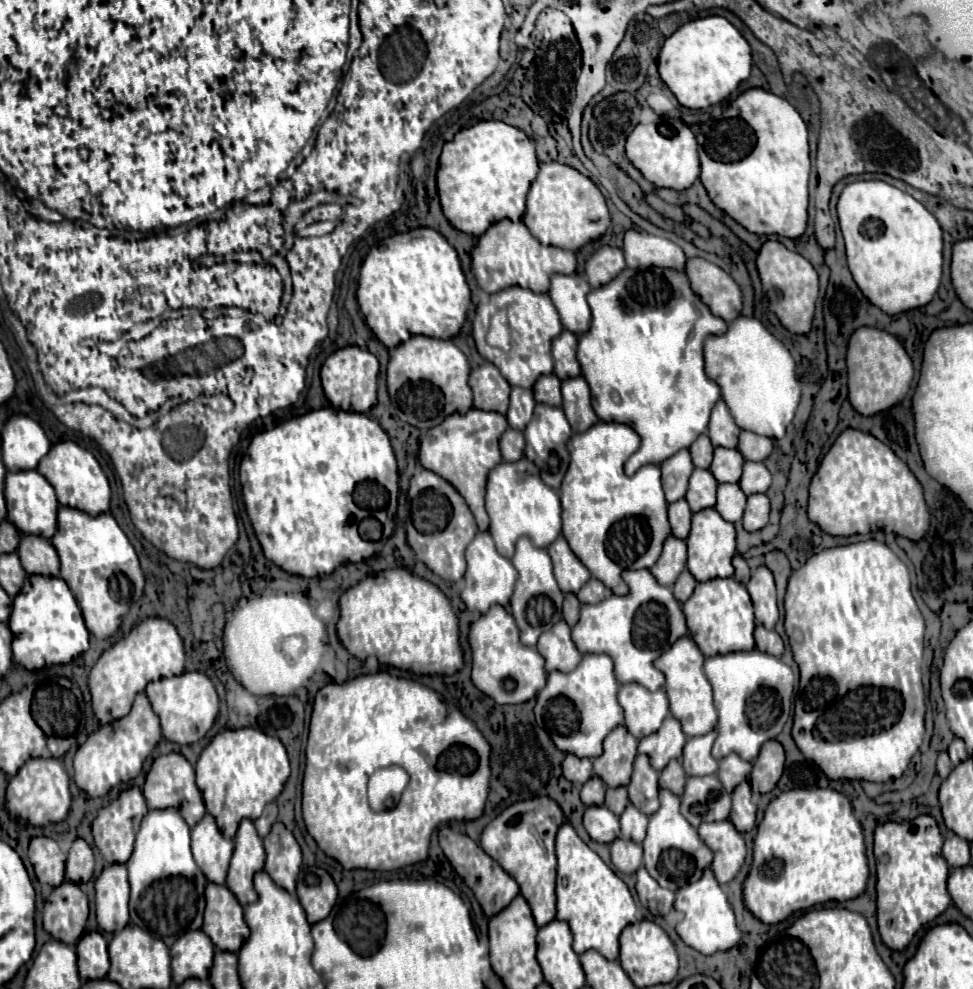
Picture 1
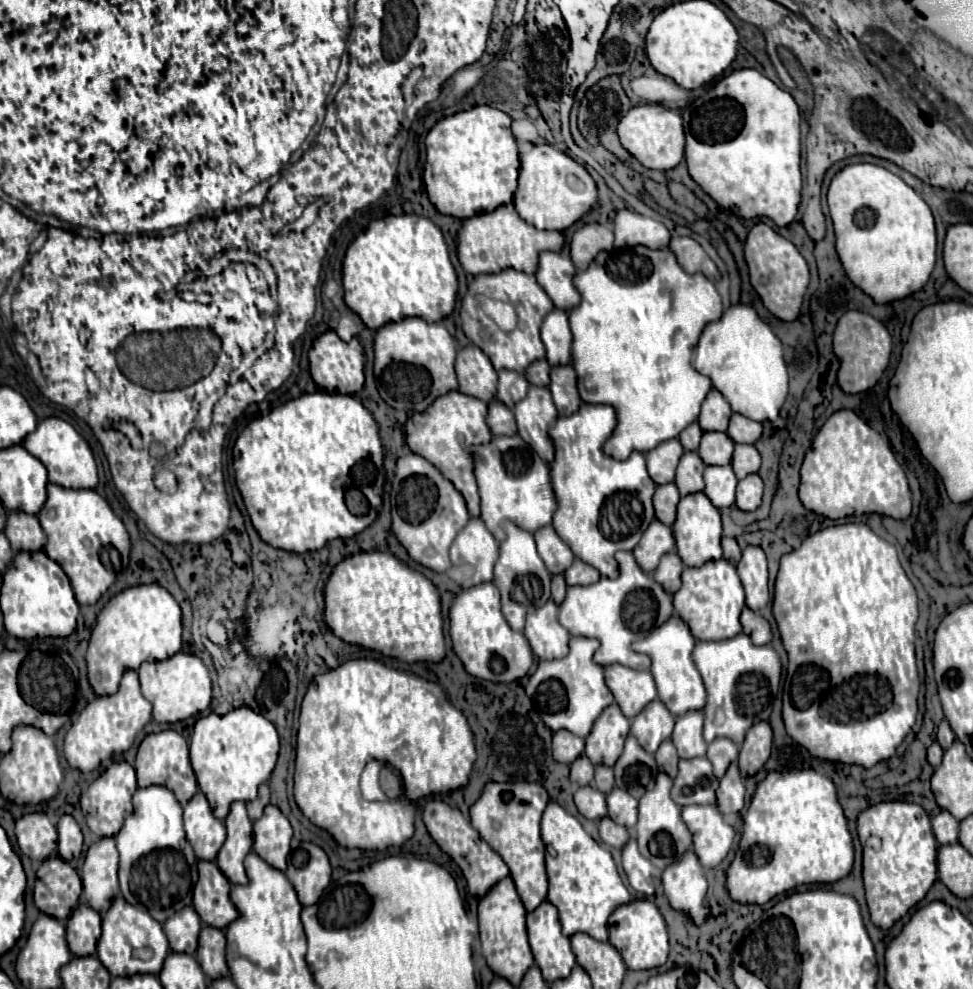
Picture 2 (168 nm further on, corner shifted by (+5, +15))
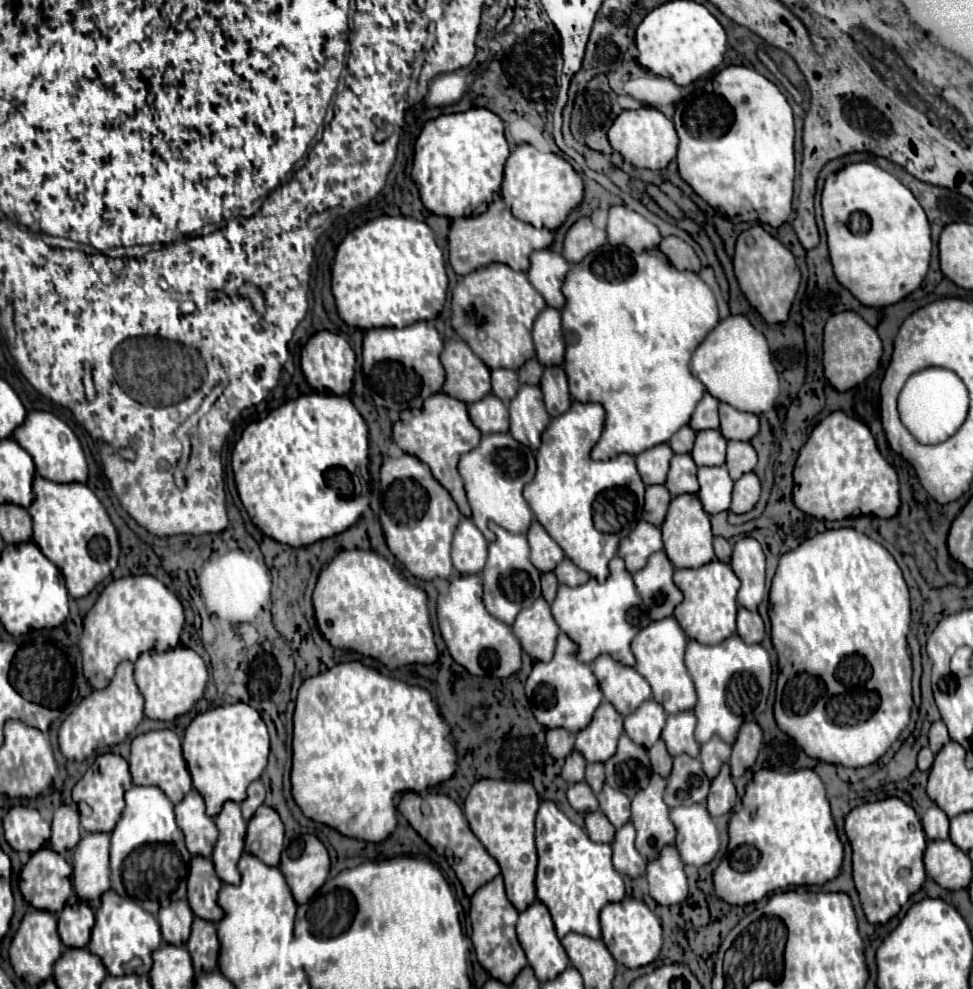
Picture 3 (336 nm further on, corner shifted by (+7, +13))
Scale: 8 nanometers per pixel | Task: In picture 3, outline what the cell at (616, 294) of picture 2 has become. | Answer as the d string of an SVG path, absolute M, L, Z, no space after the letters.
M603 245L601 249L589 253L581 263L573 265L569 269L569 275L565 277L565 283L563 283L563 291L565 291L565 299L567 299L567 305L561 309L561 319L563 319L563 327L565 331L577 335L569 341L569 347L565 351L565 373L569 377L569 389L571 389L571 395L575 401L581 401L581 403L589 403L589 401L595 401L595 403L601 403L607 411L607 421L605 421L605 431L601 435L601 439L597 441L597 447L593 447L591 455L593 459L601 459L601 461L607 461L607 459L615 459L617 455L621 453L629 453L629 455L639 455L641 451L645 449L651 449L659 443L667 443L671 439L673 433L677 433L683 425L689 423L693 411L695 411L695 405L701 401L703 393L705 393L705 385L695 379L689 371L689 361L691 361L691 355L693 351L697 349L697 345L701 343L701 339L705 339L705 335L719 323L719 315L717 315L717 303L715 303L715 295L713 291L699 279L697 273L693 271L677 271L669 261L667 257L655 247L649 251L643 251L643 253L633 253L629 251L627 247L613 247L613 245Z

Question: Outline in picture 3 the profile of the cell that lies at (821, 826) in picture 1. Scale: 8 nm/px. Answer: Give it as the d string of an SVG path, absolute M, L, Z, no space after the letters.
M761 769L753 775L745 789L741 811L733 813L729 821L729 847L727 855L713 873L715 893L719 899L731 905L757 903L777 889L791 885L823 885L841 873L843 843L837 835L827 791L823 781L813 769L797 769L791 773L779 773Z

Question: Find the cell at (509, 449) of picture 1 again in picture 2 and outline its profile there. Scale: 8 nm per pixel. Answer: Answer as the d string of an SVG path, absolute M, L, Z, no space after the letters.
M499 399L487 403L485 419L487 419L487 425L493 435L515 435L517 433L513 411L507 405L503 405Z

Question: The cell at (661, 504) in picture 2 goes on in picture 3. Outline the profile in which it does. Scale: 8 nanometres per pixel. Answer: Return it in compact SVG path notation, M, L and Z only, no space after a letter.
M653 485L647 487L645 493L645 515L643 519L661 527L669 509L669 501L671 501L671 493L667 491L665 485Z

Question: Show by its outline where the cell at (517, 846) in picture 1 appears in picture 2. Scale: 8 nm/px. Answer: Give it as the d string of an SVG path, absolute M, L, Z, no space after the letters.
M489 781L483 787L481 797L471 805L471 825L479 835L503 857L509 867L509 875L527 911L537 909L547 897L547 873L545 873L545 845L541 841L539 821L549 803L549 795L539 783L495 783Z

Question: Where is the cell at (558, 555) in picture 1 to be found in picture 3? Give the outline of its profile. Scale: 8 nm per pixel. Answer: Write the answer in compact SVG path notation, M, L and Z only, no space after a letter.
M533 521L533 527L527 531L529 547L531 547L531 563L541 571L553 571L557 563L563 559L563 549L549 537L549 533L541 527L539 521Z

